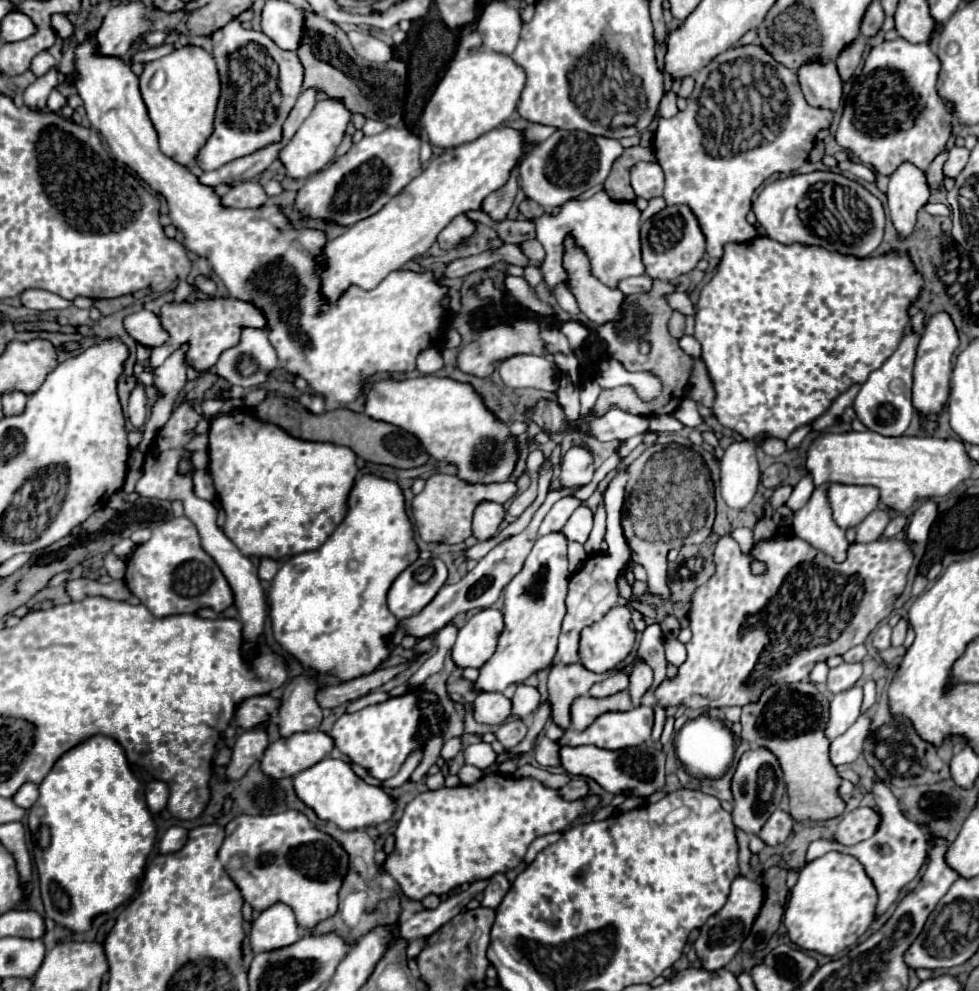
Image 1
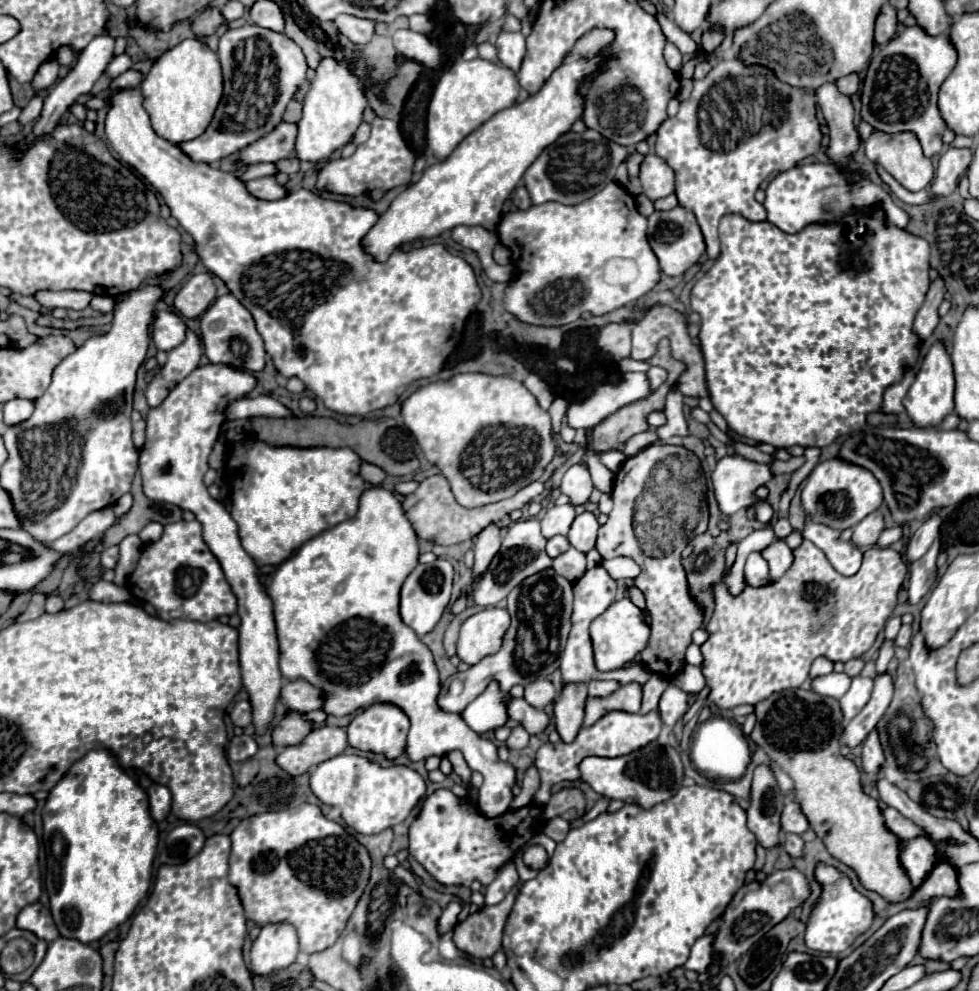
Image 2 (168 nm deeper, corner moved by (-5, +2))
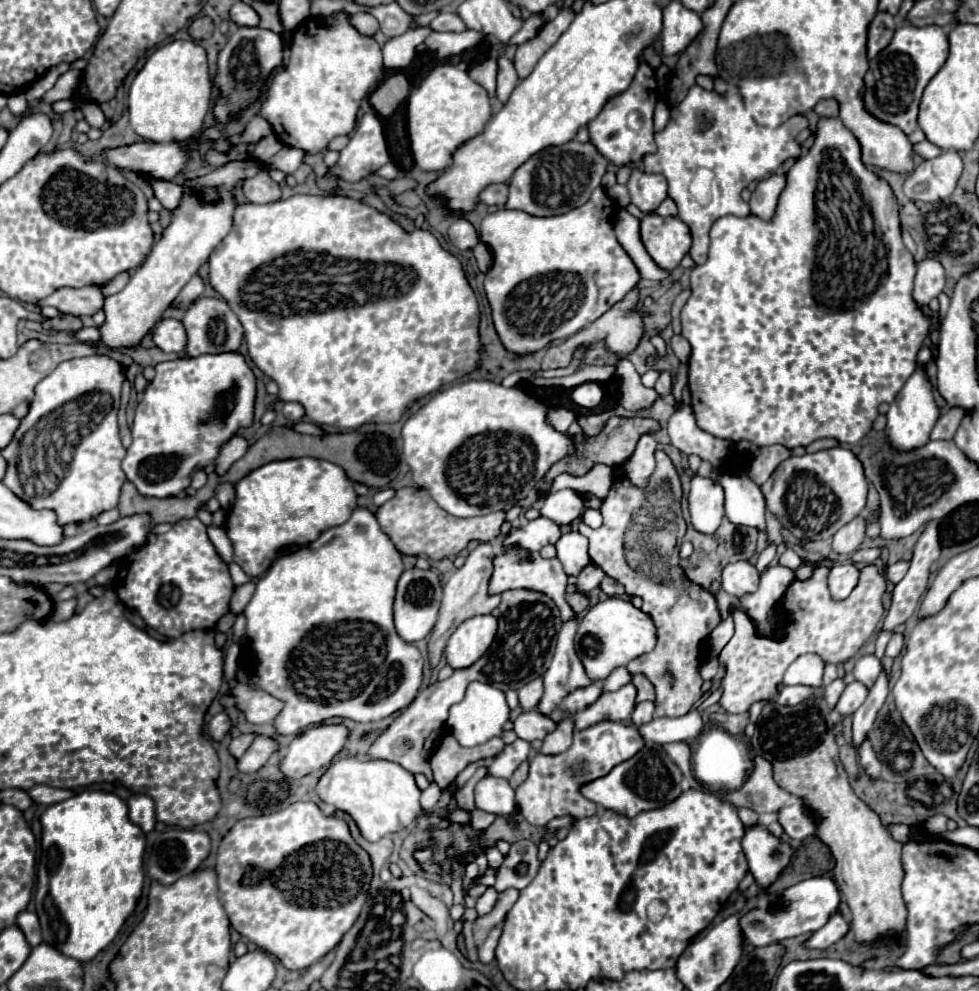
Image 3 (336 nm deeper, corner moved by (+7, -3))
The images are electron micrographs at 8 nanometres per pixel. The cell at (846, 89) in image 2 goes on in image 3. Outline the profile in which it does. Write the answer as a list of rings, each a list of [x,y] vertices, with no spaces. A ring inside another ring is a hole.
[[[829,98],[829,100],[821,100],[815,108],[813,108],[819,116],[837,116],[839,114],[839,102]]]

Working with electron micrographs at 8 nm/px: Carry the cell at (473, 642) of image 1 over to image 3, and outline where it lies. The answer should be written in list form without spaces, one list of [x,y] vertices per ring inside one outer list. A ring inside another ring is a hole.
[[[473,616],[467,618],[449,638],[445,646],[445,658],[451,668],[469,668],[475,664],[491,646],[497,634],[497,618]]]

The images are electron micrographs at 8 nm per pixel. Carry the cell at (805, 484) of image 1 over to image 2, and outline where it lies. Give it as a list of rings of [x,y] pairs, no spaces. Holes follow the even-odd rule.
[[[839,457],[817,463],[809,473],[805,487],[801,491],[801,505],[805,513],[811,517],[811,521],[823,523],[837,531],[857,525],[863,517],[879,509],[881,503],[883,503],[883,489],[879,481],[873,477],[873,473],[869,469],[863,469],[861,465],[843,461]]]

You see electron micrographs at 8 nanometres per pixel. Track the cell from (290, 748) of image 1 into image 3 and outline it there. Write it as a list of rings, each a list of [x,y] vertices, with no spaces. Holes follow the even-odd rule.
[[[313,726],[301,732],[283,752],[281,772],[287,778],[303,778],[305,774],[331,764],[347,742],[347,728],[337,726]]]

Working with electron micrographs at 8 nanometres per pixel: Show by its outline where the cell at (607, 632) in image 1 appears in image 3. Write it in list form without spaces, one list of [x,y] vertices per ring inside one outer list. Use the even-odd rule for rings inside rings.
[[[619,596],[603,600],[587,610],[587,614],[579,622],[579,630],[575,634],[577,654],[587,670],[591,680],[605,680],[615,668],[625,666],[629,660],[647,654],[655,648],[655,626],[651,618],[637,610],[629,600],[621,600]]]

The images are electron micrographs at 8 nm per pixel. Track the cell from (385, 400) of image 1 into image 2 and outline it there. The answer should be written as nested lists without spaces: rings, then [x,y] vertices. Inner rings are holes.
[[[459,373],[447,381],[433,381],[417,389],[401,407],[407,429],[423,449],[425,459],[439,467],[449,481],[453,497],[467,509],[483,507],[513,497],[525,485],[543,477],[547,465],[555,457],[555,441],[549,411],[541,409],[535,395],[527,387],[505,375]]]

